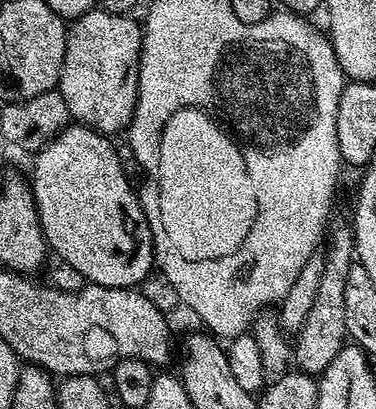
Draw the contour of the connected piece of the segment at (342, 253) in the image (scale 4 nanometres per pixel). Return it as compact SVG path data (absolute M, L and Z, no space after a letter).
M349 223L338 224L329 229L328 243L324 248L322 261L324 262L324 274L320 274L320 287L312 305L312 311L304 321L304 326L296 333L293 341L294 364L297 371L306 372L315 378L328 370L332 358L340 354L340 350L348 343L346 331L346 319L344 318L344 282L348 278L350 265L355 263L356 253L354 251L354 229Z

